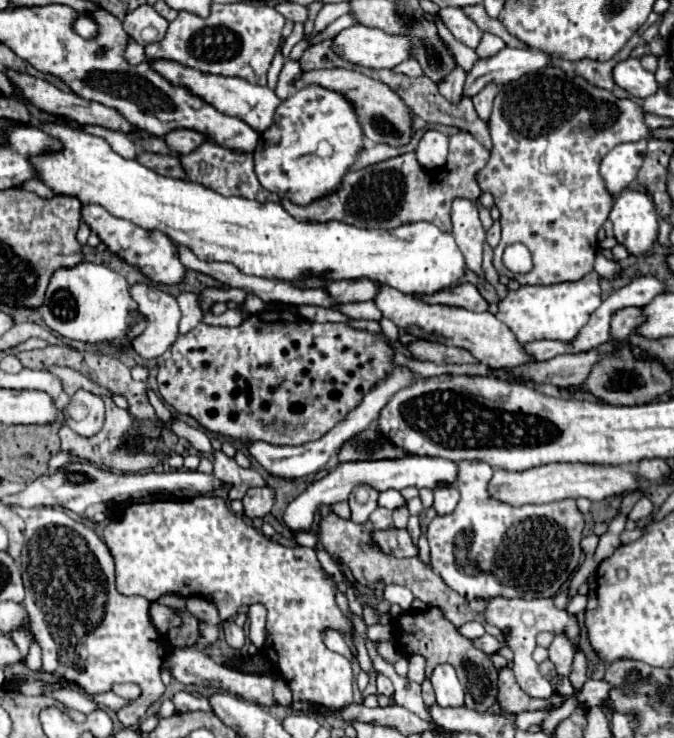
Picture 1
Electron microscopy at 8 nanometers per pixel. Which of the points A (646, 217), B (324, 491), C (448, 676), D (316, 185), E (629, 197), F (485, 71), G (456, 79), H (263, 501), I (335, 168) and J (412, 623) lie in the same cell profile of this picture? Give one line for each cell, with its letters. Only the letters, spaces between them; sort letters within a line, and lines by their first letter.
A E
B
C
D I
F
G
H
J

